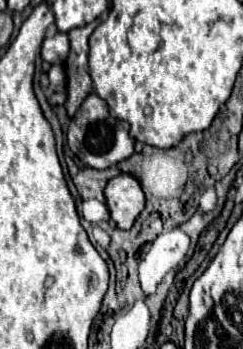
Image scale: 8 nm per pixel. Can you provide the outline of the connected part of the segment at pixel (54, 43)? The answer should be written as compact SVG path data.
M55 33L43 41L41 57L43 61L51 65L63 65L69 55L69 35L67 33Z

